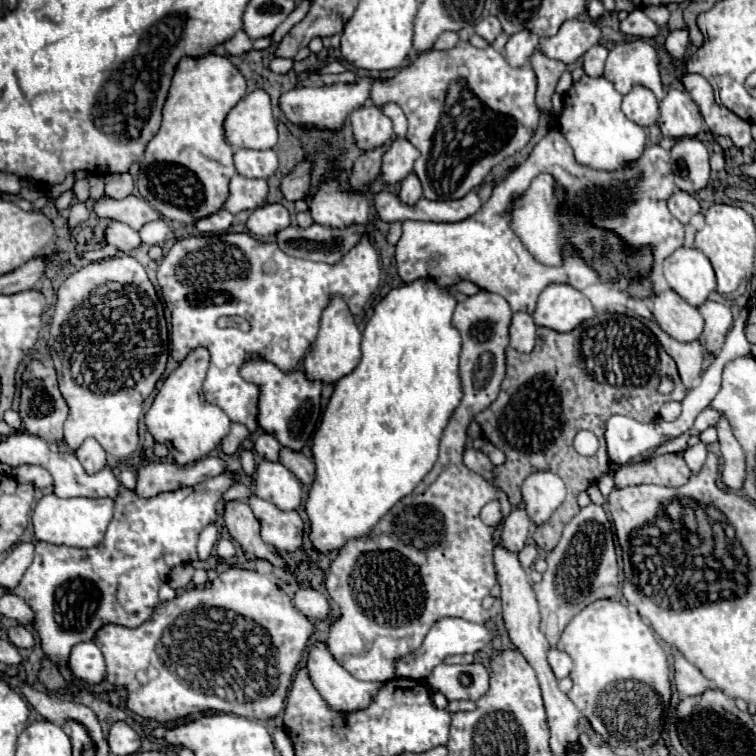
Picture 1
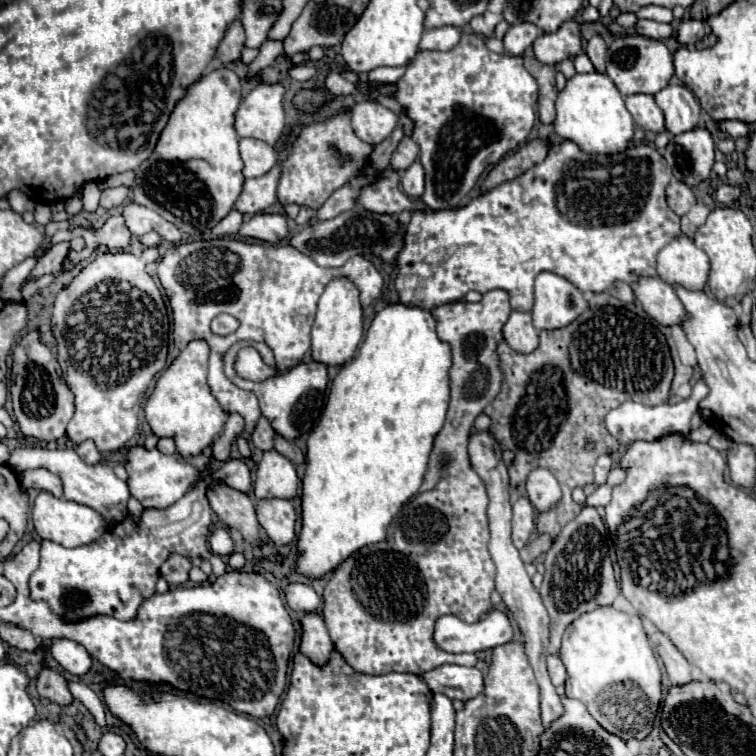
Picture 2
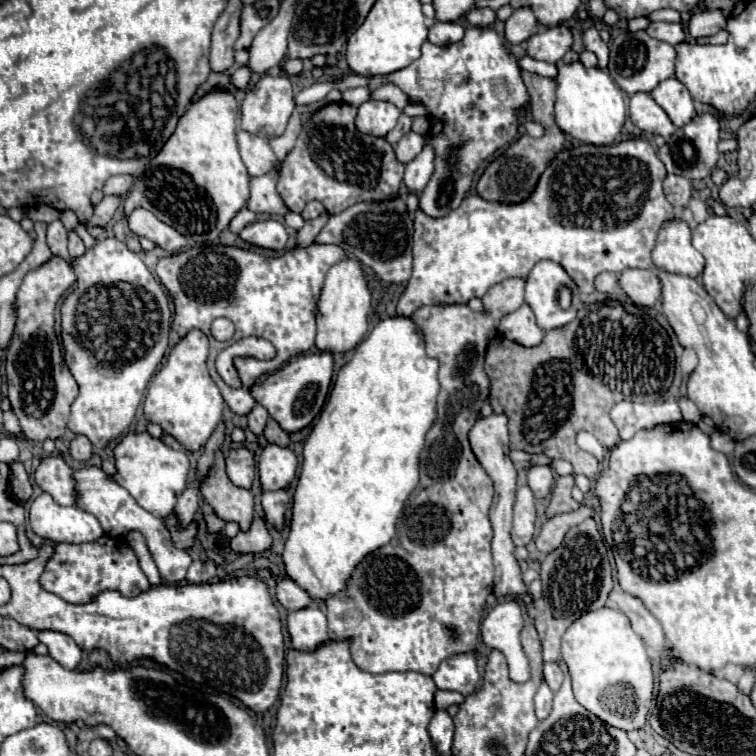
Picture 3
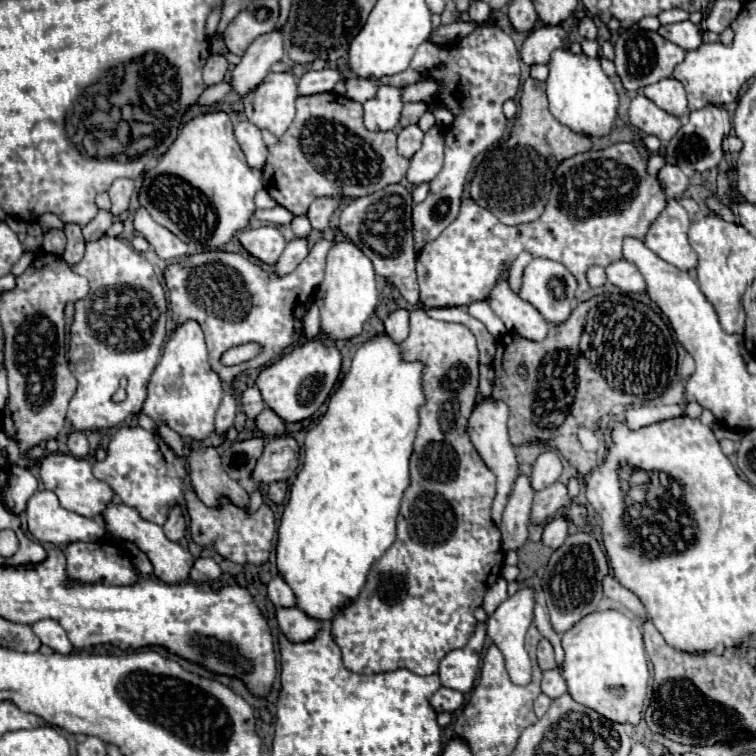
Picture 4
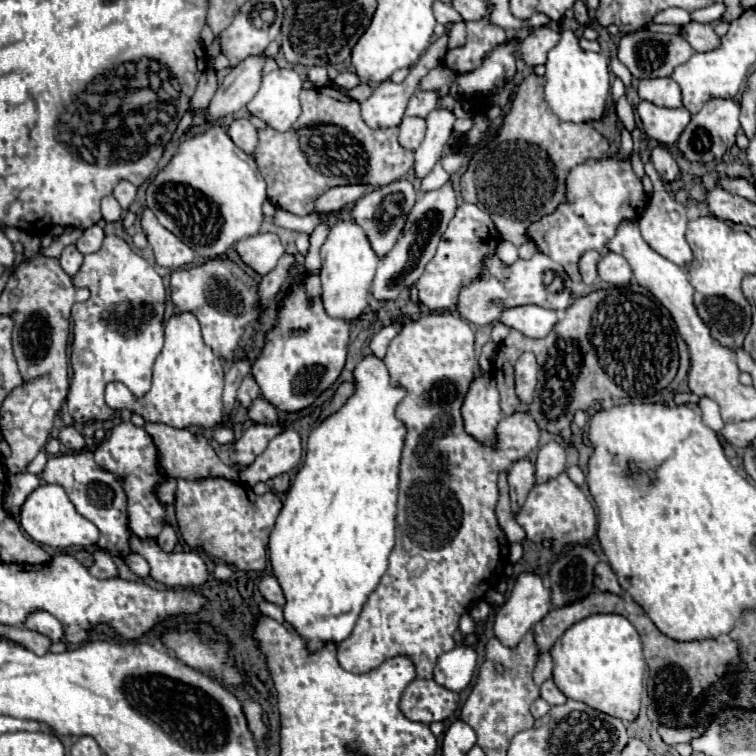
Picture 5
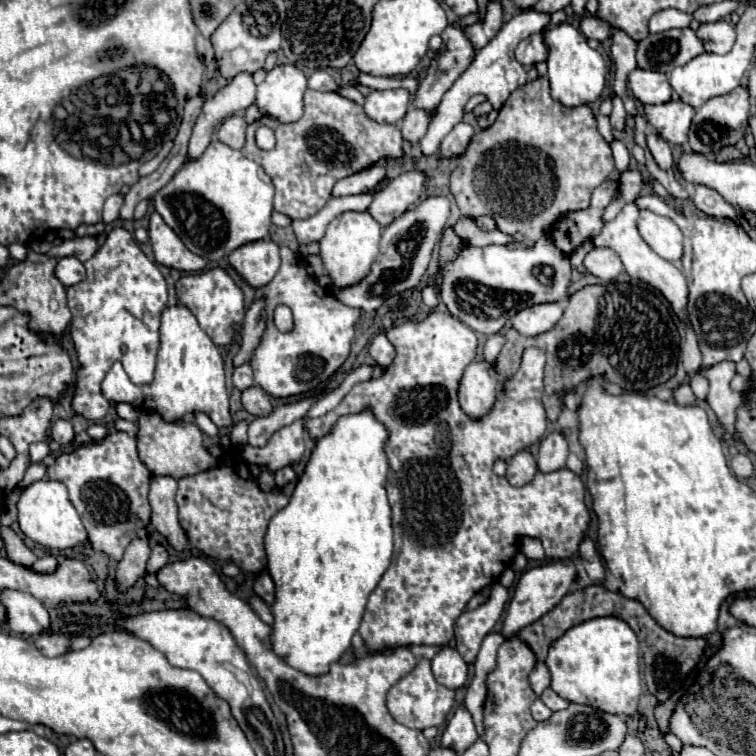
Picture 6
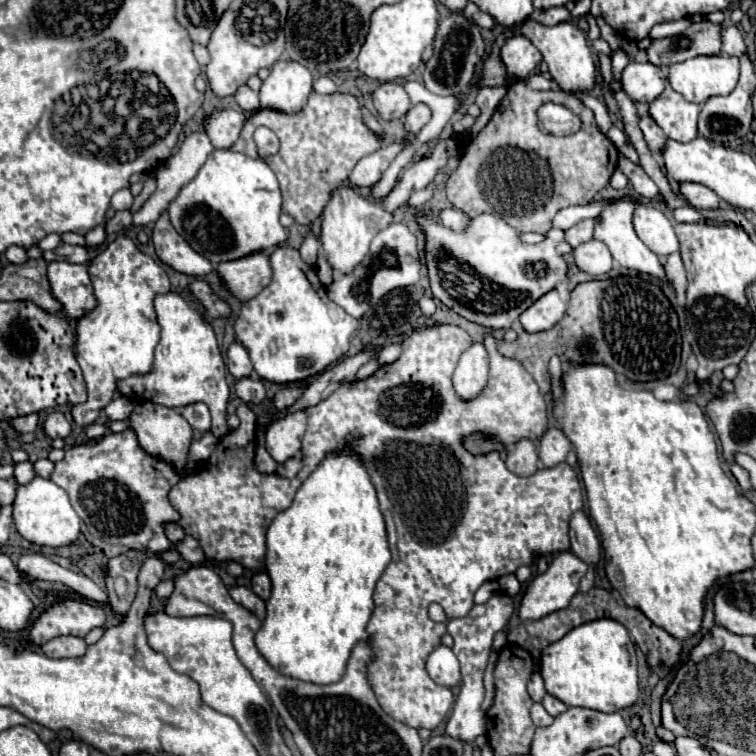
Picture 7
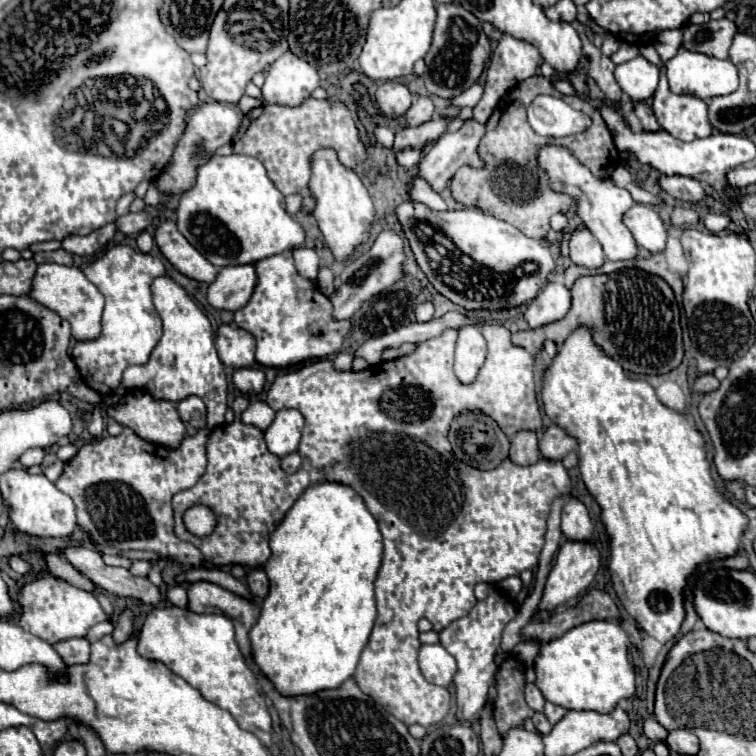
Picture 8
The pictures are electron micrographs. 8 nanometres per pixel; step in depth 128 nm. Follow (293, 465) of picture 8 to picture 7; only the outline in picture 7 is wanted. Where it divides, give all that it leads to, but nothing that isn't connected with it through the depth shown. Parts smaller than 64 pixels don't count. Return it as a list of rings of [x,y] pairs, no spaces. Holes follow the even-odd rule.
[[[294,456],[294,458],[278,464],[278,470],[276,472],[280,476],[284,476],[284,478],[294,478],[298,474],[298,470],[300,470],[300,456]]]

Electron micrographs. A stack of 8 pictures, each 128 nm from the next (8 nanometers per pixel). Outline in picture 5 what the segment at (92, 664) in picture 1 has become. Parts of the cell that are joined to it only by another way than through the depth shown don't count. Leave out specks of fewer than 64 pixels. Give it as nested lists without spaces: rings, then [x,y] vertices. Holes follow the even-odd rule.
[[[34,610],[28,614],[24,626],[28,630],[34,630],[34,632],[40,632],[48,638],[52,638],[54,642],[58,642],[62,638],[62,624],[46,610]]]

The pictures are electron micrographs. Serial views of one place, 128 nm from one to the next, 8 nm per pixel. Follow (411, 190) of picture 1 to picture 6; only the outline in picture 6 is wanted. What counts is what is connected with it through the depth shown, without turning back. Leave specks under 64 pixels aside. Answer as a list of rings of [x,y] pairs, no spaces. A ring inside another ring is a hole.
[[[534,8],[522,10],[518,16],[510,18],[500,30],[498,34],[482,48],[478,50],[474,62],[466,68],[466,72],[456,80],[456,84],[444,94],[442,102],[438,104],[438,114],[432,116],[432,122],[428,126],[426,136],[420,140],[420,148],[422,154],[434,154],[442,142],[442,138],[462,120],[464,116],[464,106],[466,102],[474,96],[474,94],[484,94],[490,104],[494,106],[494,110],[500,110],[500,106],[506,102],[506,98],[520,86],[524,86],[528,82],[528,74],[526,70],[516,62],[514,58],[514,48],[520,40],[526,40],[530,34],[536,34],[540,30],[544,30],[550,24],[550,14],[544,12],[536,12]]]

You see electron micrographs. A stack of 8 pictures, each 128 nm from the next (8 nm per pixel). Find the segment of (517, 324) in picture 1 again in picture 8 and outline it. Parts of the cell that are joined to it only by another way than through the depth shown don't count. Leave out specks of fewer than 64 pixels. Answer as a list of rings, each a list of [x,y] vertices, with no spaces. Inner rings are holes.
[[[550,282],[528,304],[524,318],[530,324],[530,328],[538,328],[564,318],[568,310],[570,310],[570,290],[560,282]]]

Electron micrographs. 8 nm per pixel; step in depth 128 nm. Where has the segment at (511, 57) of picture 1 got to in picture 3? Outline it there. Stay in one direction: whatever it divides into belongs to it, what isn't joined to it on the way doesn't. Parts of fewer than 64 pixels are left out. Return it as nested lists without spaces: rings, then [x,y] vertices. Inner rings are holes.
[[[518,8],[506,20],[506,38],[510,44],[522,44],[538,30],[538,20],[530,8]]]

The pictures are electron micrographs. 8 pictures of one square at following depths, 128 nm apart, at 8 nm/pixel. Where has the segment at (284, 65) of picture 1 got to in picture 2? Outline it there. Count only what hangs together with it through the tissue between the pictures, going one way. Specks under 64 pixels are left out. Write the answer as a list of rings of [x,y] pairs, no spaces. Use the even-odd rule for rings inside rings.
[[[306,64],[294,66],[294,68],[290,70],[290,76],[292,76],[294,80],[300,80],[300,82],[310,80],[314,74],[316,74],[316,68],[314,68],[314,66],[306,66]]]

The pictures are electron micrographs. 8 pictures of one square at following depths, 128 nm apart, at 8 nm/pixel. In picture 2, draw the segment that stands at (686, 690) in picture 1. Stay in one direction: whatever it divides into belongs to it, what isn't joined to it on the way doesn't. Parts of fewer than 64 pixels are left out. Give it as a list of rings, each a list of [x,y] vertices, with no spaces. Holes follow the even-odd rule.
[[[660,634],[660,644],[654,644],[654,648],[656,648],[656,652],[660,654],[660,658],[664,662],[664,668],[668,672],[672,684],[686,684],[688,680],[692,680],[690,664],[678,652],[678,648],[664,638],[664,634]]]

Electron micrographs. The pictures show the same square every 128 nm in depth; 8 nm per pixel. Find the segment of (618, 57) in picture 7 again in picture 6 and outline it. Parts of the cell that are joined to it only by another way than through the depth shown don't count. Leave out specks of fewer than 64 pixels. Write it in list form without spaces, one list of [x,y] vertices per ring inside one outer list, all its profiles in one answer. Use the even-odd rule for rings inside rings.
[[[612,94],[612,114],[610,116],[610,123],[612,128],[622,130],[625,126],[627,112],[624,110],[622,98],[618,94]]]

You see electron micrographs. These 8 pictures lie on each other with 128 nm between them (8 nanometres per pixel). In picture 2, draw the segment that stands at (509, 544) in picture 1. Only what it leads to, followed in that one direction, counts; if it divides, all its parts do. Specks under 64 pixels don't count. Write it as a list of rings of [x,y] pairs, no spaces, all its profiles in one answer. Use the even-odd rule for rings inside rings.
[[[522,496],[514,502],[512,508],[512,542],[516,548],[524,548],[534,532],[534,506],[532,502]]]

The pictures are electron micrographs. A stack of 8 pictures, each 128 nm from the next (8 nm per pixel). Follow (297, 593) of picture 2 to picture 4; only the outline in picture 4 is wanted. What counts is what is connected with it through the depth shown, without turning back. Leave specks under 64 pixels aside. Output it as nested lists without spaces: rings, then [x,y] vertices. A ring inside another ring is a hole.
[[[276,576],[268,582],[266,586],[268,590],[268,598],[274,606],[284,606],[284,608],[290,608],[296,604],[296,598],[294,598],[294,592],[290,590],[290,586],[282,580],[282,576]]]

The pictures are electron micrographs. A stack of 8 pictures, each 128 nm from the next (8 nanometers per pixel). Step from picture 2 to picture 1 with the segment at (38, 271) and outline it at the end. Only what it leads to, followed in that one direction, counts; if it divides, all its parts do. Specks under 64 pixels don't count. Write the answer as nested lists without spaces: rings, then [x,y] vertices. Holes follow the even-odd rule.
[[[78,202],[71,206],[69,212],[71,212],[68,216],[70,231],[72,231],[73,228],[84,223],[90,216],[89,210],[86,208],[85,204],[81,202]]]

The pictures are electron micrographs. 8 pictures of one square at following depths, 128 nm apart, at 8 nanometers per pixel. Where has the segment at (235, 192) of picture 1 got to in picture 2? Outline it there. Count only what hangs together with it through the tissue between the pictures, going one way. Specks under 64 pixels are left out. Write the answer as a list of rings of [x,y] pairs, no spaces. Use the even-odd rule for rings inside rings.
[[[278,160],[278,164],[268,174],[260,176],[260,178],[244,180],[242,194],[236,200],[236,210],[240,210],[242,214],[260,214],[266,208],[274,206],[280,172],[282,172],[282,162]]]

